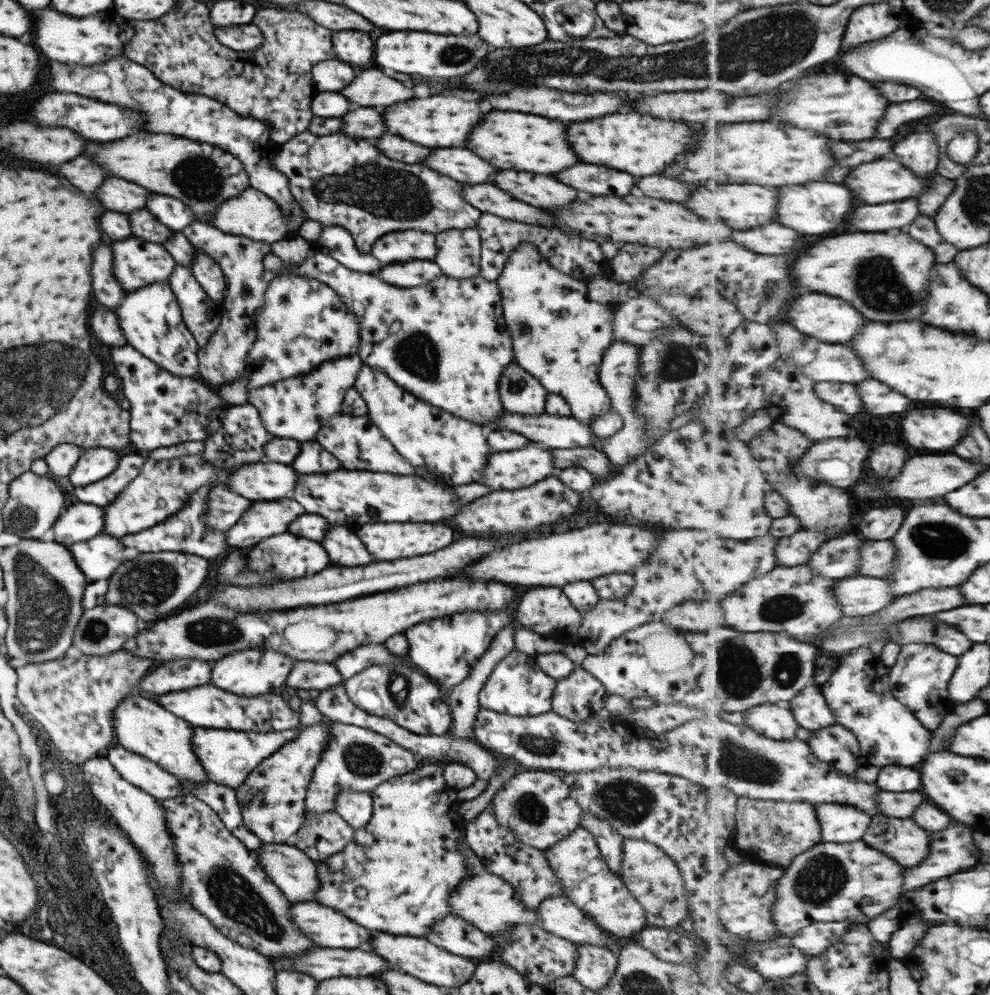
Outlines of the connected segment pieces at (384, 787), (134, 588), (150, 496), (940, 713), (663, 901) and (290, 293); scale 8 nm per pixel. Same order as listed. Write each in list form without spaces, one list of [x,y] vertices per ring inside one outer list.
[[[427,762],[421,764],[417,769],[392,778],[390,781],[384,782],[378,786],[371,794],[373,799],[373,814],[368,824],[355,831],[352,842],[348,843],[342,852],[334,854],[324,861],[318,862],[318,879],[320,879],[320,890],[316,892],[316,901],[346,915],[351,921],[354,921],[360,926],[366,927],[373,932],[386,934],[396,934],[396,936],[414,936],[426,938],[426,934],[434,928],[434,924],[442,918],[446,918],[448,914],[452,915],[448,898],[450,894],[456,890],[456,886],[468,878],[470,867],[467,864],[467,857],[461,852],[461,846],[458,845],[458,840],[465,840],[465,821],[459,814],[460,800],[457,800],[450,788],[447,787],[446,780],[443,776],[443,764],[438,762]]]
[[[146,552],[133,559],[126,559],[107,579],[108,592],[104,604],[124,606],[136,613],[141,628],[149,628],[160,620],[166,620],[184,600],[194,594],[210,574],[210,561],[196,554],[181,552]]]
[[[184,455],[175,459],[152,461],[145,459],[140,474],[107,506],[104,507],[104,535],[114,536],[119,540],[128,534],[141,532],[146,528],[156,526],[178,513],[185,500],[200,488],[200,486],[222,485],[230,476],[232,470],[242,465],[234,465],[230,469],[216,469],[216,465],[200,458],[200,455]]]
[[[912,643],[903,646],[896,666],[891,668],[894,694],[915,712],[917,718],[922,718],[922,723],[932,732],[945,725],[946,718],[956,708],[949,686],[960,662],[958,655],[950,654],[950,651],[942,650],[934,643]]]
[[[626,838],[622,846],[623,866],[618,870],[618,874],[632,896],[646,910],[648,926],[686,928],[689,925],[691,910],[685,895],[682,873],[674,860],[651,842]]]
[[[282,274],[278,277],[271,278],[269,280],[268,288],[266,288],[266,301],[265,306],[259,311],[256,318],[256,340],[254,340],[254,346],[252,350],[248,352],[248,364],[249,364],[249,382],[247,383],[248,390],[252,388],[260,388],[267,385],[273,385],[279,381],[300,377],[304,374],[313,372],[317,366],[320,366],[322,362],[328,362],[328,360],[334,360],[334,358],[342,358],[342,356],[352,356],[352,354],[358,354],[358,348],[360,348],[360,323],[358,323],[357,316],[353,312],[347,312],[347,307],[342,301],[334,289],[330,288],[326,283],[319,282],[314,278],[302,277],[297,275]]]

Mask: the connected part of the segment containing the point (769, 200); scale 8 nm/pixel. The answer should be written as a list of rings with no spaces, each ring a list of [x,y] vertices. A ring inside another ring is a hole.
[[[758,183],[724,184],[720,188],[712,186],[708,188],[708,192],[706,190],[694,192],[686,202],[686,206],[704,218],[712,218],[712,210],[718,210],[718,218],[720,218],[720,210],[722,210],[722,216],[730,222],[730,226],[744,230],[744,228],[772,224],[780,208],[780,194],[776,192],[776,188],[760,186]]]

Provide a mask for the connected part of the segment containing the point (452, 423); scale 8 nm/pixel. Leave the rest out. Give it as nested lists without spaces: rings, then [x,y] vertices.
[[[363,365],[359,371],[354,388],[366,401],[367,415],[384,438],[392,442],[396,452],[412,464],[416,476],[448,486],[482,482],[484,466],[490,457],[496,456],[490,450],[486,441],[487,429],[482,425],[421,401],[368,365]]]

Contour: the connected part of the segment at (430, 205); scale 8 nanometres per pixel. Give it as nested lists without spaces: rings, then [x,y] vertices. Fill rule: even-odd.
[[[306,131],[297,134],[282,144],[272,165],[288,177],[288,188],[306,212],[306,218],[324,226],[342,226],[353,237],[356,249],[363,254],[370,253],[377,240],[387,233],[414,229],[436,234],[448,229],[474,229],[483,215],[480,209],[462,197],[463,182],[432,170],[424,163],[406,164],[391,159],[368,140],[342,132],[315,135]]]

